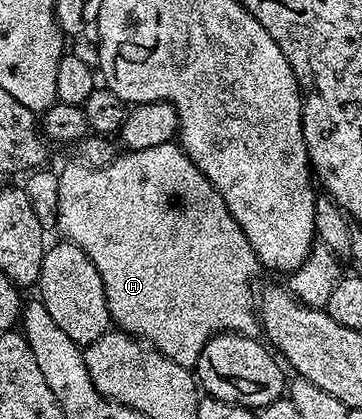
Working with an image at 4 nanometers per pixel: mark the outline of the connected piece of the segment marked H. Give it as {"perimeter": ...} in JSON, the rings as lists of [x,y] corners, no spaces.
{"perimeter":[[[170,142],[151,146],[147,150],[126,151],[124,155],[118,155],[110,164],[104,164],[101,168],[95,168],[88,162],[80,162],[81,164],[69,164],[56,173],[58,210],[55,228],[65,235],[62,237],[68,243],[79,246],[79,250],[83,250],[83,254],[87,254],[87,258],[95,262],[95,270],[99,270],[103,278],[103,290],[107,294],[110,321],[120,331],[144,342],[152,351],[161,353],[179,366],[193,370],[197,367],[197,359],[203,346],[207,346],[207,342],[217,333],[238,332],[240,336],[252,337],[258,335],[259,308],[255,303],[255,292],[253,296],[253,279],[256,278],[257,272],[259,273],[257,255],[255,250],[251,250],[251,242],[247,242],[247,234],[239,230],[239,222],[231,218],[231,210],[227,210],[223,198],[219,198],[215,186],[211,186],[211,182],[207,182],[207,178],[197,169],[195,162],[187,158],[180,143]]]}

